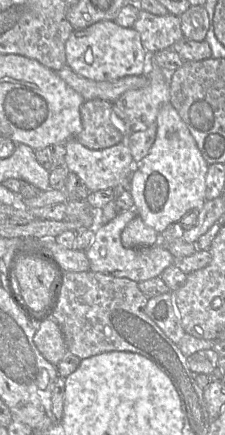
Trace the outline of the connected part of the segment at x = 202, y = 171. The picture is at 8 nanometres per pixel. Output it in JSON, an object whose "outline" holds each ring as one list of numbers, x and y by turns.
{"outline":[[171,103,161,107,157,115,157,133,149,153,135,163,128,182,128,189,134,200,134,209,143,222,161,234,170,225,178,223,191,210,200,211,206,201,206,174,208,163,203,158,187,125]]}

